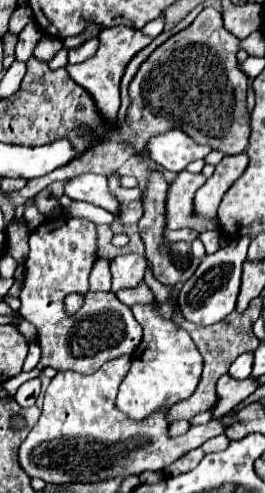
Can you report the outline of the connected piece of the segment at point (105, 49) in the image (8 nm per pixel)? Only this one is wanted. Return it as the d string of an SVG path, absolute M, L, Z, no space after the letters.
M109 27L109 29L99 33L99 49L91 59L83 61L81 65L67 65L65 67L67 73L75 79L75 83L79 83L83 89L87 89L93 95L93 99L97 103L97 109L101 111L101 115L109 123L113 123L117 119L117 111L119 111L119 81L121 81L121 75L125 71L125 65L129 63L129 59L137 51L141 51L151 41L153 41L151 37L145 37L137 29Z

